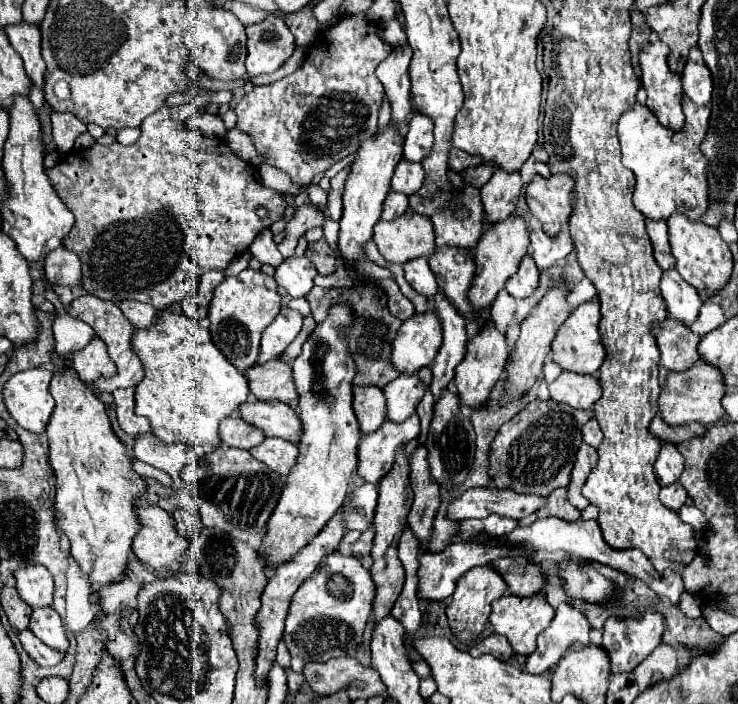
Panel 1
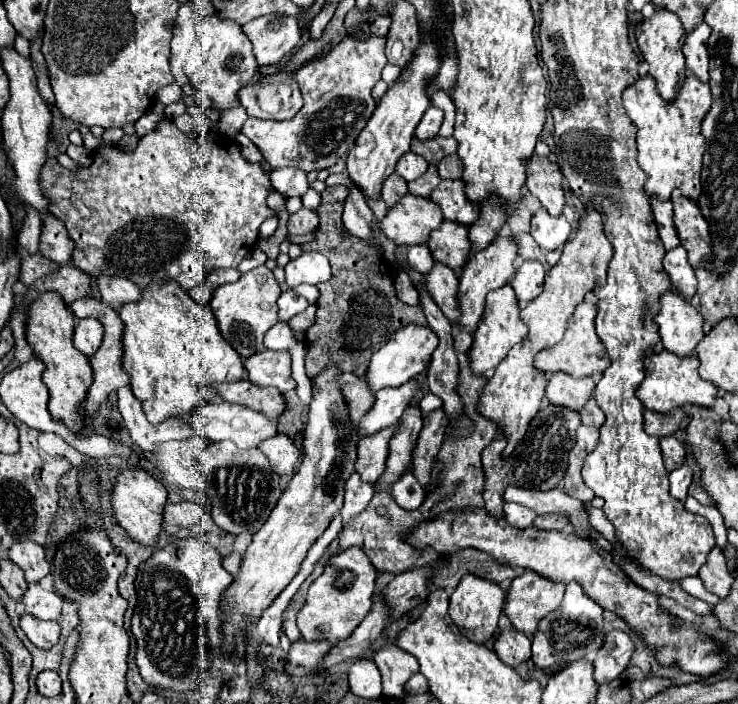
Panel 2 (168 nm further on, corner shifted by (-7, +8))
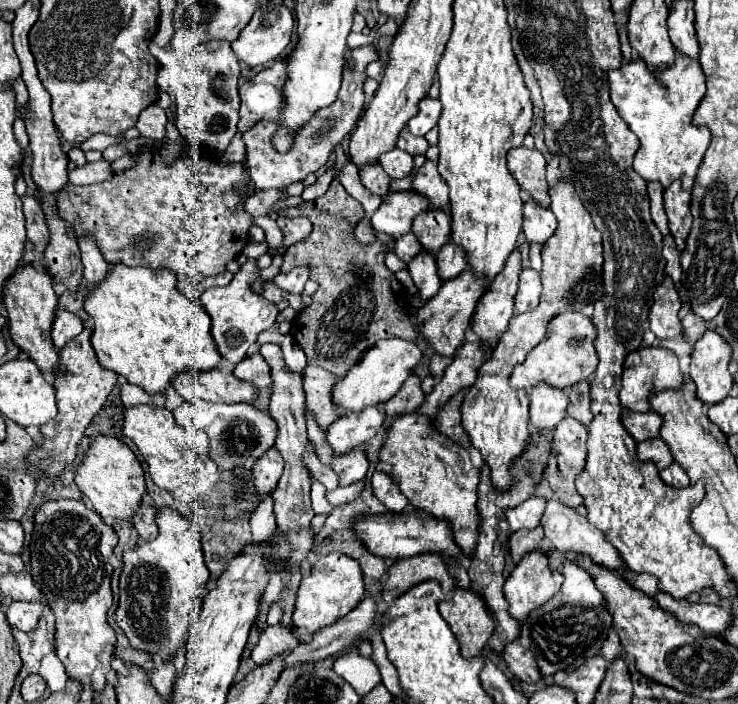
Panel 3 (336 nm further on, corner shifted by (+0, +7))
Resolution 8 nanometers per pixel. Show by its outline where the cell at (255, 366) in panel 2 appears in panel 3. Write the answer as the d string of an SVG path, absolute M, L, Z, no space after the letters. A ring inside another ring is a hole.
M250 353L246 359L242 359L242 363L236 365L234 375L236 375L238 379L242 379L242 381L252 383L252 385L260 391L260 397L272 393L270 367L268 367L268 363L262 359L260 353Z

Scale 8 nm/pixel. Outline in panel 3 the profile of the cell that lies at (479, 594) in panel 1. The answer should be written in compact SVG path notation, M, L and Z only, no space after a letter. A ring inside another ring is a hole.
M456 589L448 599L438 603L438 609L456 635L462 655L480 655L494 631L494 617L484 599L472 589Z

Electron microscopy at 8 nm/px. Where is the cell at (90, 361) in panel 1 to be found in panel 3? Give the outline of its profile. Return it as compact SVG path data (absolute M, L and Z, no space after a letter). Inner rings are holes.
M58 309L54 329L52 329L52 341L58 349L64 349L74 337L78 337L82 333L82 329L84 329L84 325L78 315Z

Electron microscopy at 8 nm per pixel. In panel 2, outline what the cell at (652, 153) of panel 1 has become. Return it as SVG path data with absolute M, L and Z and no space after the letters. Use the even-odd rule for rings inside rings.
M645 74L641 76L635 84L627 86L623 92L623 106L627 108L633 124L639 128L637 132L637 148L639 148L639 164L641 168L649 174L649 180L645 184L645 192L647 196L659 198L661 202L671 198L671 192L675 188L681 190L683 196L697 200L701 194L701 182L699 182L699 174L701 174L701 164L703 164L703 152L705 152L705 138L701 136L701 118L709 112L711 108L711 90L709 84L701 82L695 74L689 74L681 86L681 90L677 92L677 96L671 102L665 102L657 90L655 80Z

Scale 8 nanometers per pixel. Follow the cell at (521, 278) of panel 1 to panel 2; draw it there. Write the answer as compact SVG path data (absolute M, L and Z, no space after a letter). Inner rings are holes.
M527 260L521 264L521 268L515 272L511 284L517 294L517 300L521 302L531 302L541 294L543 290L543 280L545 280L545 268L537 260Z

